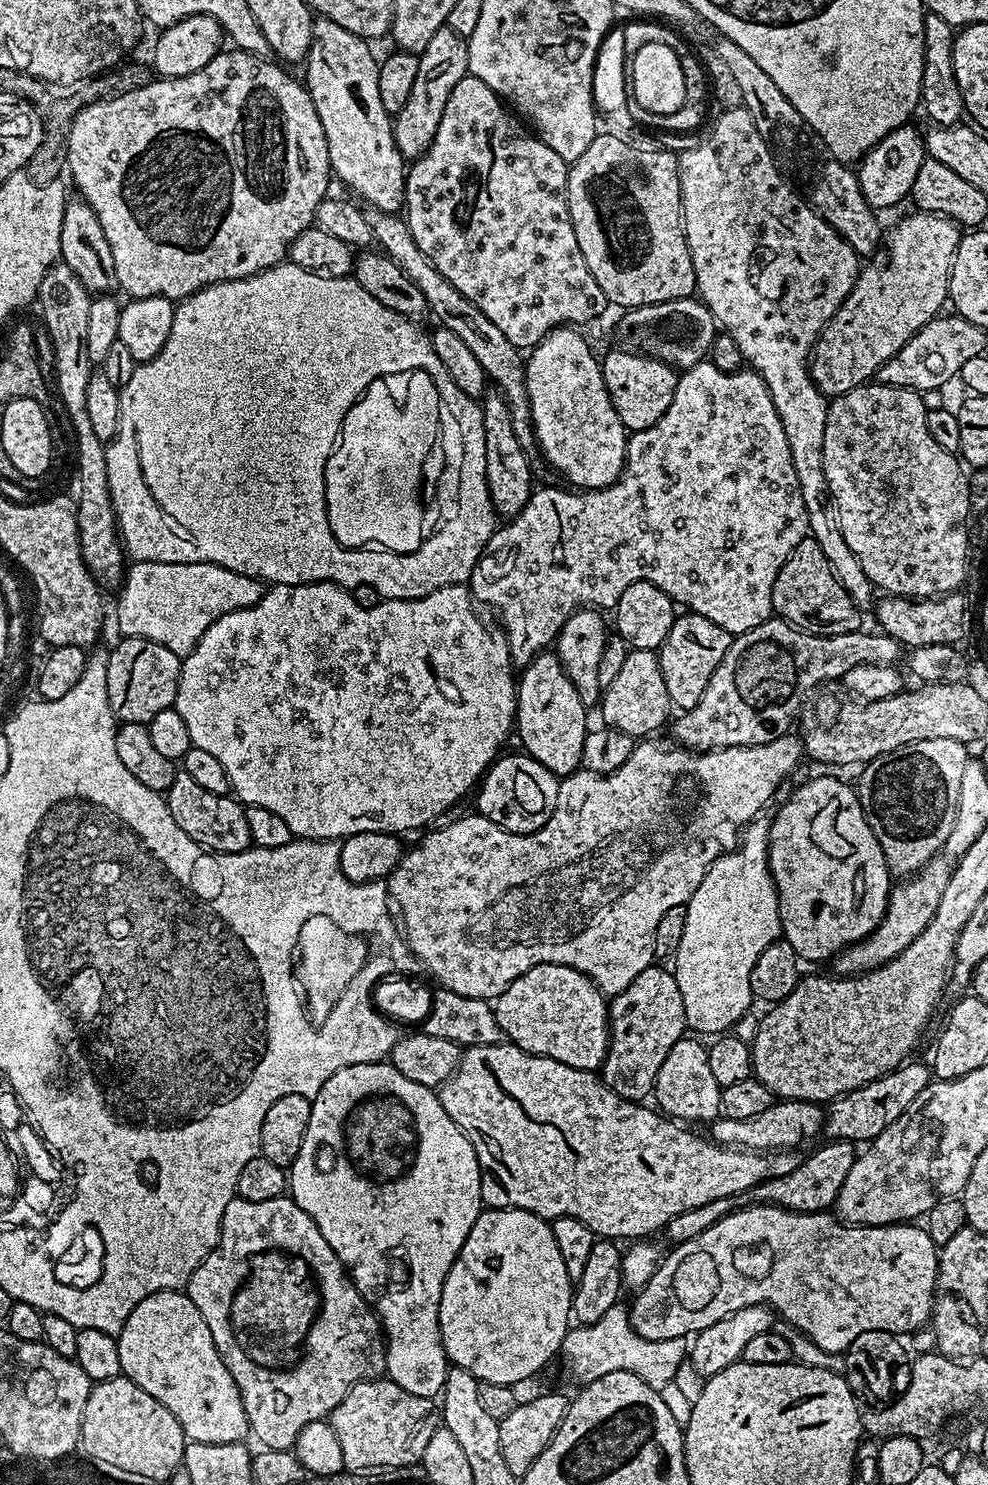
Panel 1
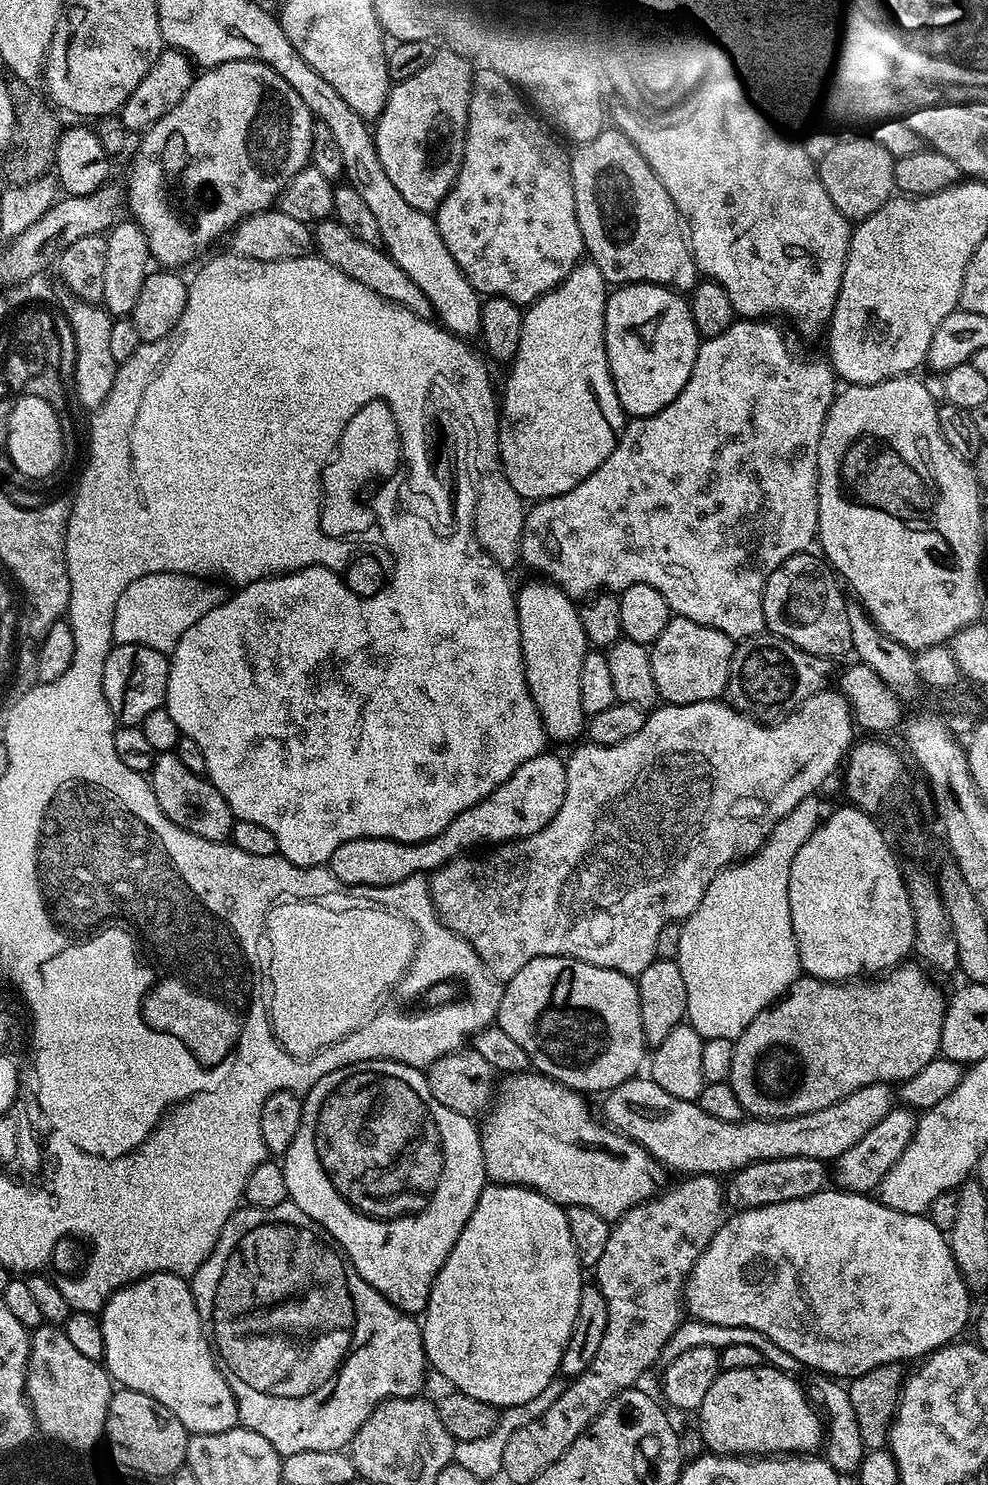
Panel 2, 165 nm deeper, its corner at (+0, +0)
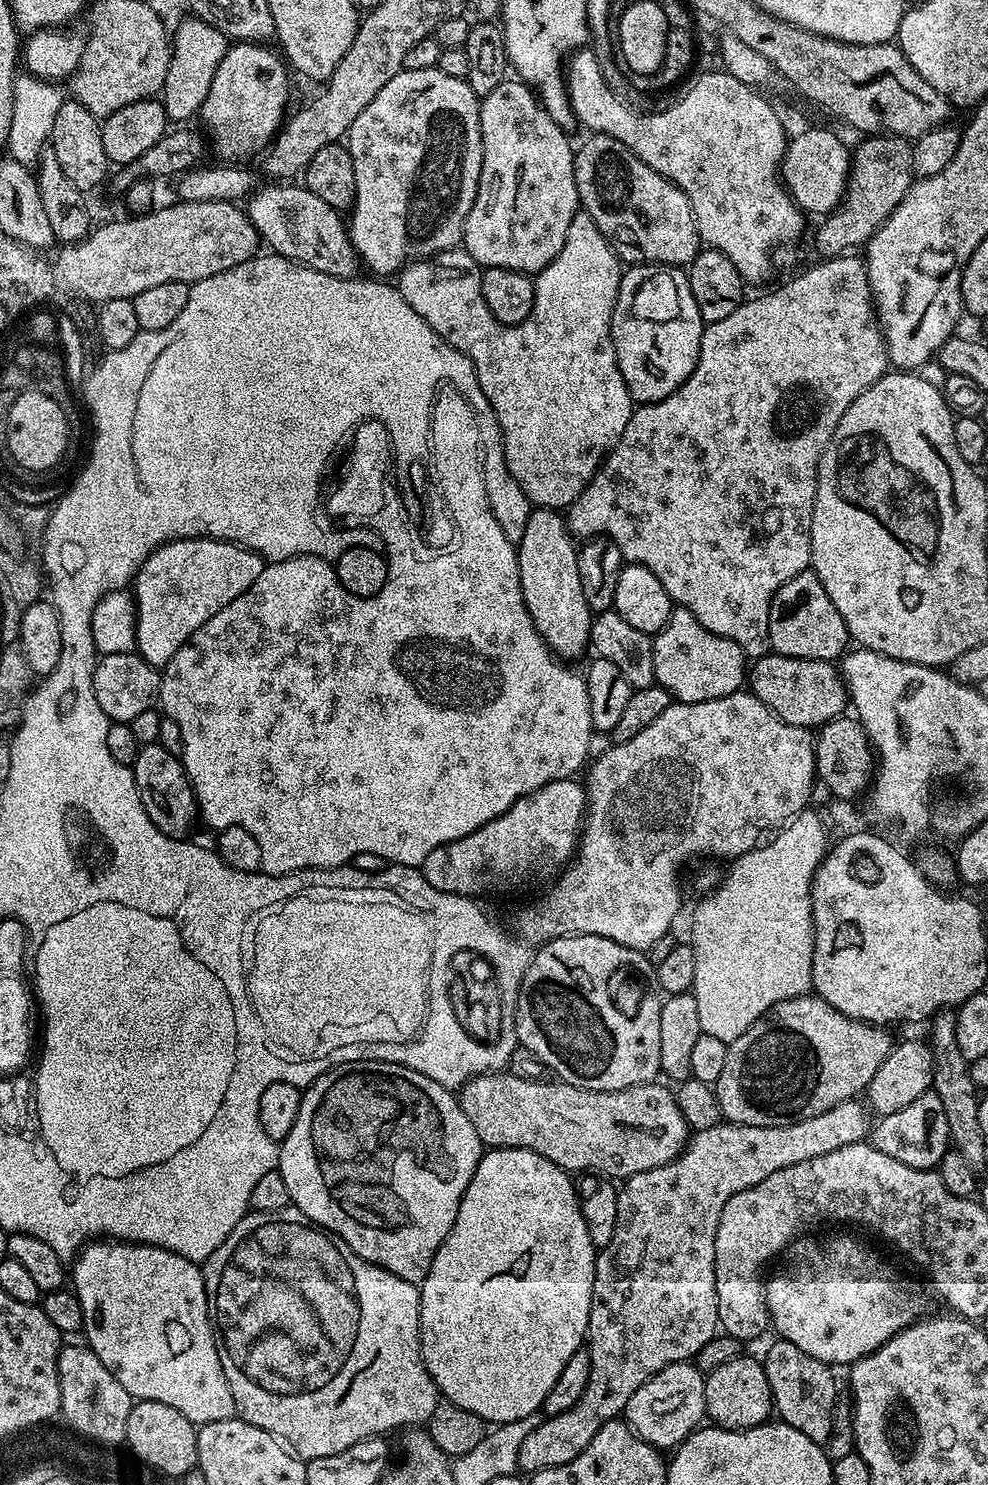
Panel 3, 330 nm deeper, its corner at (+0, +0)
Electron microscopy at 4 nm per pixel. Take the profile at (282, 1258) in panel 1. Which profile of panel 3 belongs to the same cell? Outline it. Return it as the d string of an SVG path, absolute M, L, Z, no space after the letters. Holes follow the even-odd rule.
M295 1206L277 1212L249 1211L238 1226L230 1230L230 1238L226 1238L226 1242L222 1242L222 1246L218 1246L218 1250L214 1250L214 1254L204 1261L202 1271L222 1370L226 1374L239 1419L266 1430L305 1462L326 1458L326 1454L338 1454L354 1446L354 1442L388 1434L384 1432L391 1428L404 1430L409 1426L427 1425L438 1403L438 1389L420 1353L420 1290L417 1285L398 1278L398 1274L390 1274L390 1270L358 1258L354 1250L346 1246L346 1242L338 1239L333 1232L318 1227Z

